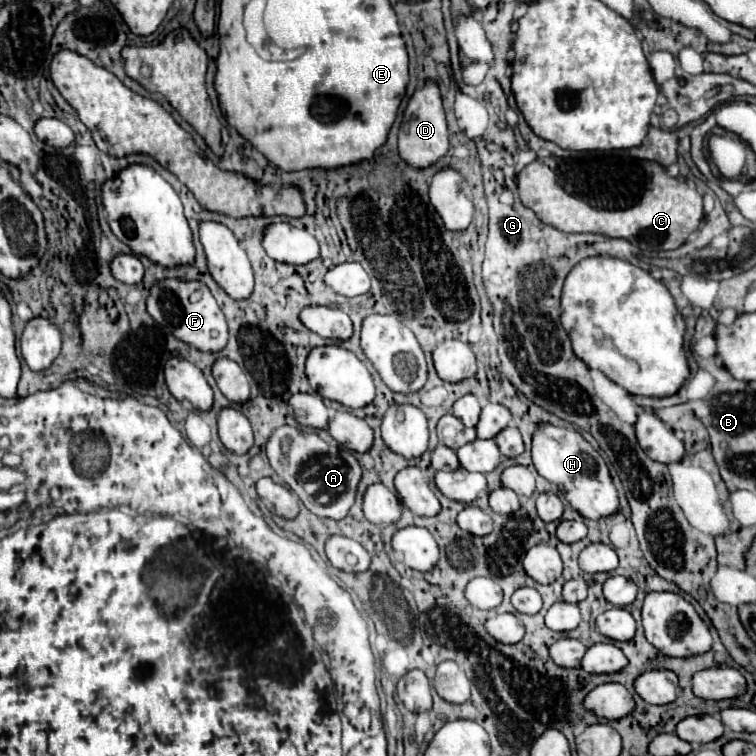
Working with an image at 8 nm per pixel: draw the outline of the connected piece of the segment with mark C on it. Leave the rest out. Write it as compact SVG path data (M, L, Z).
M588 151L568 159L546 157L526 165L516 177L516 193L538 219L564 233L602 233L606 237L622 237L646 251L678 249L702 221L702 197L682 179L670 177L666 169L654 161L622 157L618 151Z

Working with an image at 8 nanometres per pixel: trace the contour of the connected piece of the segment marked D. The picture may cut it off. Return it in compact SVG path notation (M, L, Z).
M426 83L424 89L418 89L412 95L404 111L404 119L398 135L398 151L400 151L400 157L408 165L414 165L416 169L426 169L448 153L448 127L446 127L442 99L436 83Z

